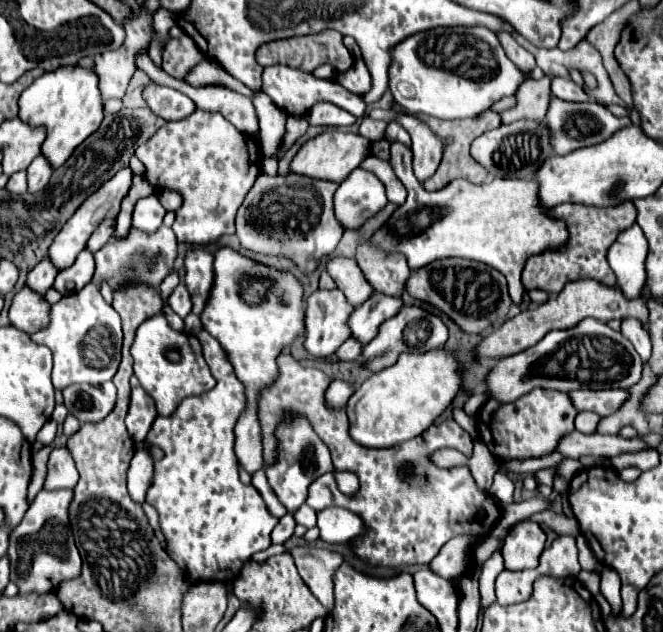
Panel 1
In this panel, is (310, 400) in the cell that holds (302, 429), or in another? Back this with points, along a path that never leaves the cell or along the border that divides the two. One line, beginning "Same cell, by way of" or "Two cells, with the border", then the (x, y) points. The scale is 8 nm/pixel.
Two cells, with the border (275, 458), (276, 440), (274, 432), (282, 419), (283, 413), (288, 410), (297, 410), (310, 419), (317, 435), (330, 449), (331, 457)

